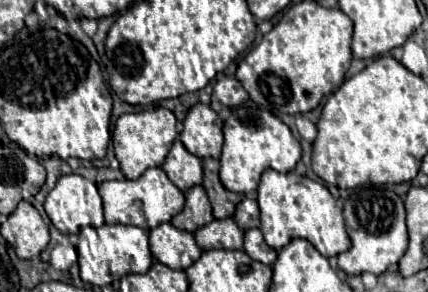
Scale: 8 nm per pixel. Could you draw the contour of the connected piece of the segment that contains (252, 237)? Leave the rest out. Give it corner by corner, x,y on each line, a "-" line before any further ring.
259,228
245,230
245,252
263,264
273,264
277,258
277,252
263,240
263,234

